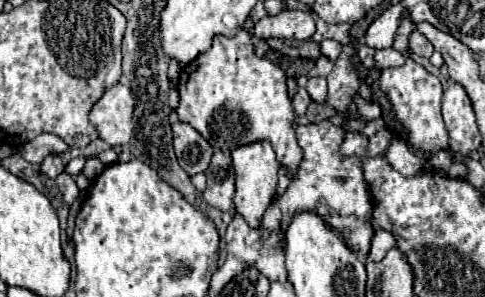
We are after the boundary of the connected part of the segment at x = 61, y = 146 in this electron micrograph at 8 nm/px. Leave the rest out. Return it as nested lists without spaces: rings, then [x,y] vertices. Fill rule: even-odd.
[[[42,133],[38,135],[34,141],[26,143],[22,149],[20,149],[20,155],[30,161],[30,163],[42,163],[48,155],[60,155],[68,151],[68,145],[66,141],[62,141],[58,135],[50,135],[50,133]]]

